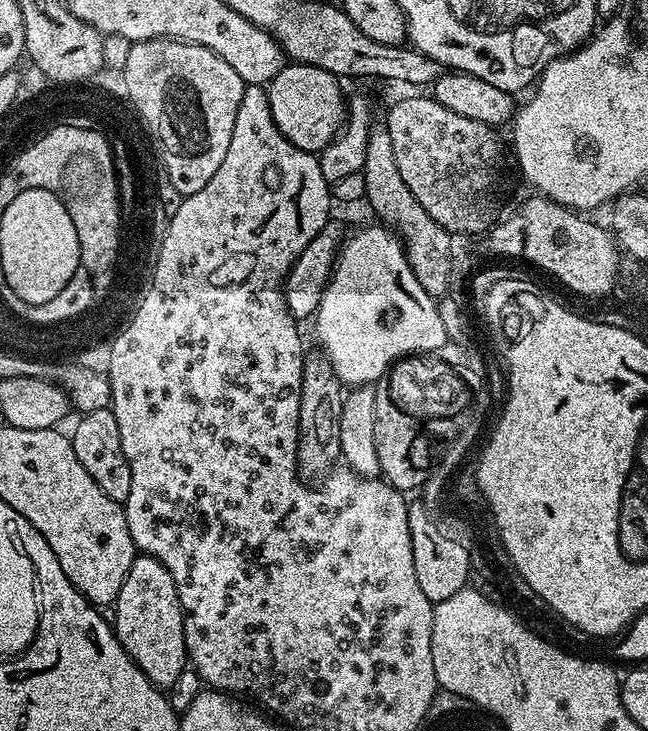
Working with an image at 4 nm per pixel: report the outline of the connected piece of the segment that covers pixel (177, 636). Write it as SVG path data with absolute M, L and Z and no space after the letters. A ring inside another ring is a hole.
M138 554L132 560L126 582L116 596L114 605L116 620L114 631L118 642L126 654L150 678L150 682L161 690L168 687L186 672L186 653L184 650L184 611L170 578L170 570L158 562L158 558Z

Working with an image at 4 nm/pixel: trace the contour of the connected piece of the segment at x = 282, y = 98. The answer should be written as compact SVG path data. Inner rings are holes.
M285 63L284 69L266 85L270 114L280 133L304 152L319 154L336 137L346 119L346 95L340 89L340 84L341 77L330 74L330 70L318 70L318 66L309 64Z

